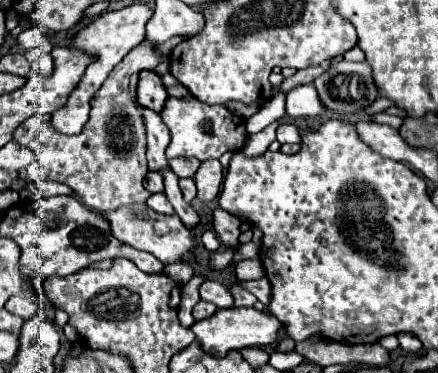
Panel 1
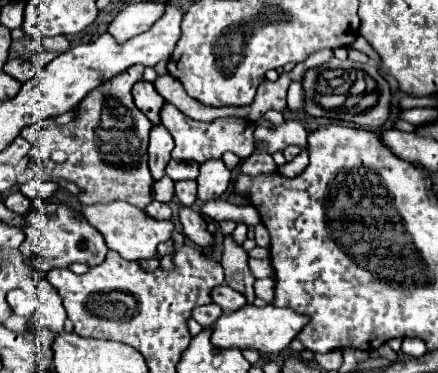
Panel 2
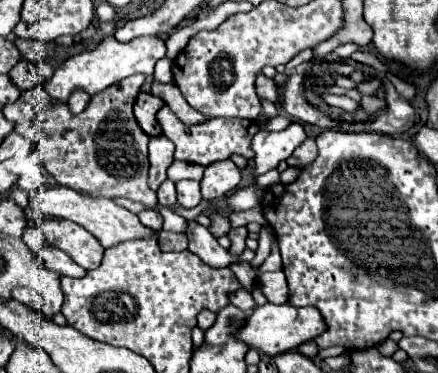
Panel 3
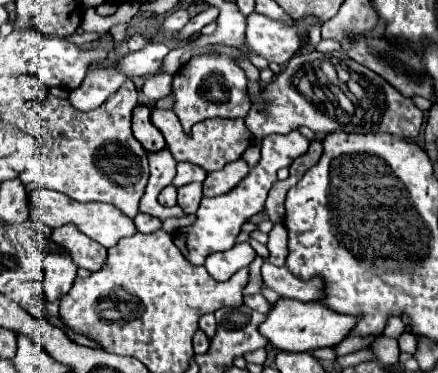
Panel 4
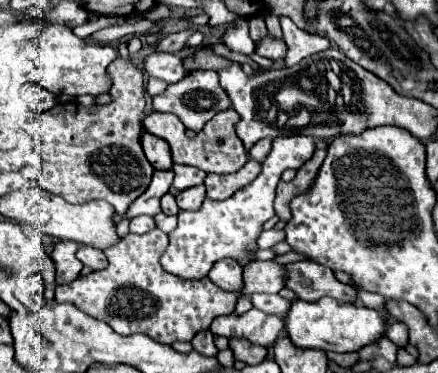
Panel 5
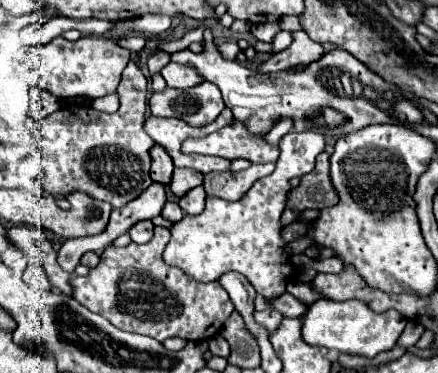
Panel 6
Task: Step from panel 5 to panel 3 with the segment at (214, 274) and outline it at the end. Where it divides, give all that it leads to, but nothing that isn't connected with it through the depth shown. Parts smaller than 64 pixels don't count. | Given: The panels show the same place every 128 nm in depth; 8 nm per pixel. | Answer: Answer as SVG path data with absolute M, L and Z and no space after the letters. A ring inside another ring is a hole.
M196 222L188 224L186 236L188 236L188 250L194 252L204 264L212 268L228 268L234 262L250 262L254 258L254 252L250 248L246 248L240 256L232 256L218 244L216 238L212 238L212 234L204 226Z

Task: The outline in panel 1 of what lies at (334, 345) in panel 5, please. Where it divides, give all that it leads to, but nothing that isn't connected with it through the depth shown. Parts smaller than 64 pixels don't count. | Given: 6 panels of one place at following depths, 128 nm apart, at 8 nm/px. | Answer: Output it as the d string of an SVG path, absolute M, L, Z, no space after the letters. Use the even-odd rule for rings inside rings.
M228 308L228 310L218 310L214 316L200 320L192 326L192 332L196 334L196 338L202 342L202 348L214 356L226 356L226 352L230 350L242 350L242 348L250 348L250 346L270 346L278 342L278 330L284 324L268 314L268 312L258 312L254 308Z

